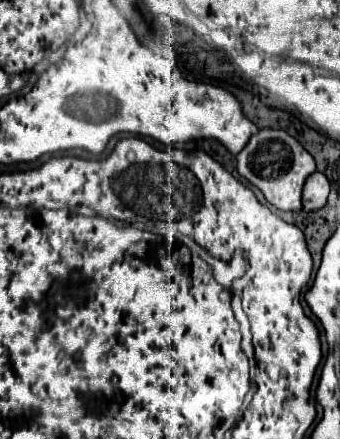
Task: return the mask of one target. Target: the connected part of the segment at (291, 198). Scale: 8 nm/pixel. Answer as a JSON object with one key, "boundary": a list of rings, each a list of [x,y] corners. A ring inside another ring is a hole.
{"boundary":[[[260,129],[246,147],[236,155],[240,177],[248,179],[254,187],[258,187],[266,201],[282,211],[300,211],[302,209],[302,187],[310,173],[316,171],[314,157],[286,131],[282,129]]]}

